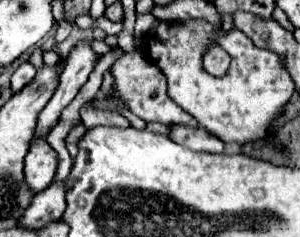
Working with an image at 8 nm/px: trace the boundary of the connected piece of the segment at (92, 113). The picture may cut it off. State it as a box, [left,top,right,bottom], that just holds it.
[81,104,131,130]

